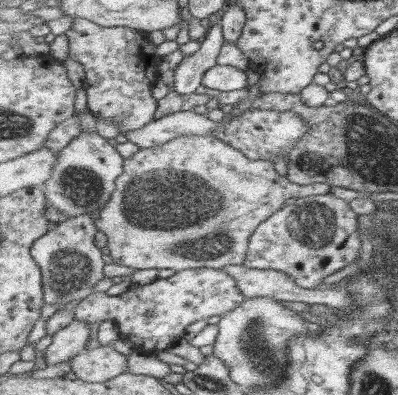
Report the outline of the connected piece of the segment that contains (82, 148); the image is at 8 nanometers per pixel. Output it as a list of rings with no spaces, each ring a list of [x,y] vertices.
[[[82,131],[60,151],[51,178],[44,184],[48,202],[70,218],[94,215],[112,202],[113,194],[118,189],[118,178],[125,171],[126,160],[120,155],[116,145],[112,144],[112,140],[102,137],[98,132],[90,134]]]

